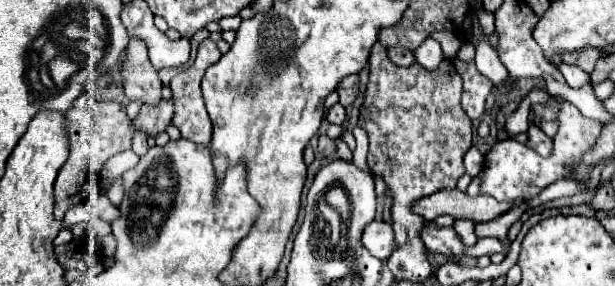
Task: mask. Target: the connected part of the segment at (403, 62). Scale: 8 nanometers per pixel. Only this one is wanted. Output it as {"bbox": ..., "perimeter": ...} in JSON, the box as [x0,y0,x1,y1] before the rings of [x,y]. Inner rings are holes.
{"bbox":[388,47,416,67],"perimeter":[[[390,47],[390,49],[388,49],[388,55],[390,55],[390,61],[396,63],[398,66],[407,67],[416,61],[414,53],[410,53],[410,51],[404,49],[404,47]]]}

